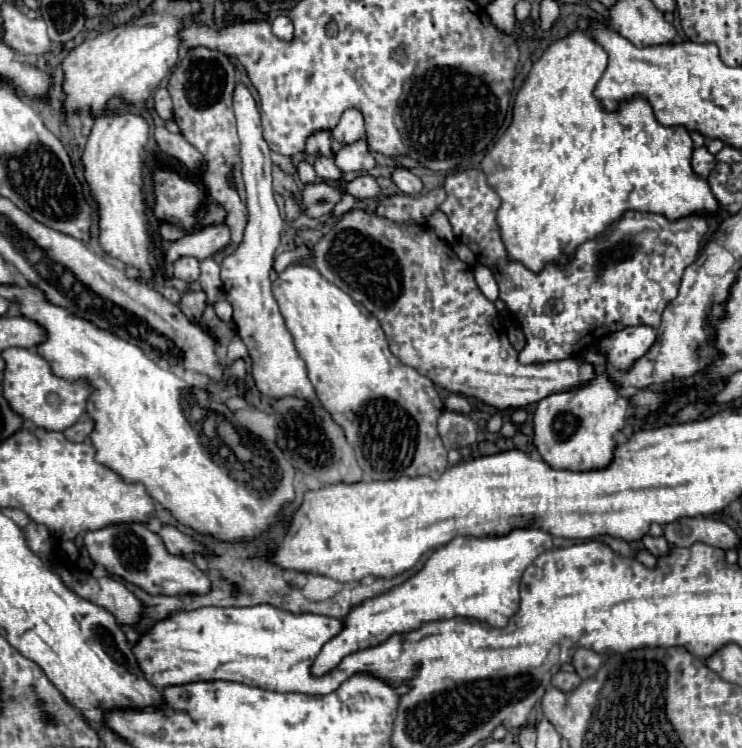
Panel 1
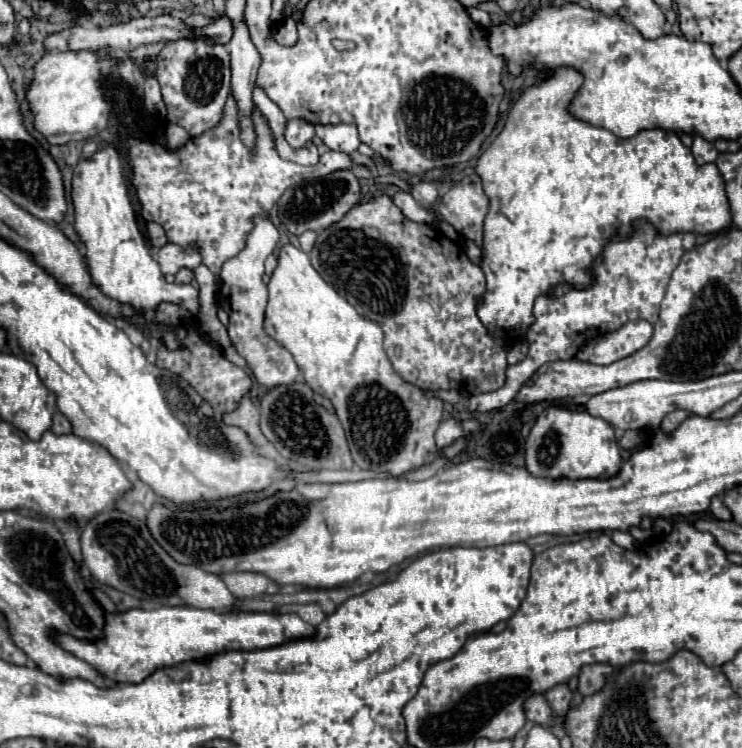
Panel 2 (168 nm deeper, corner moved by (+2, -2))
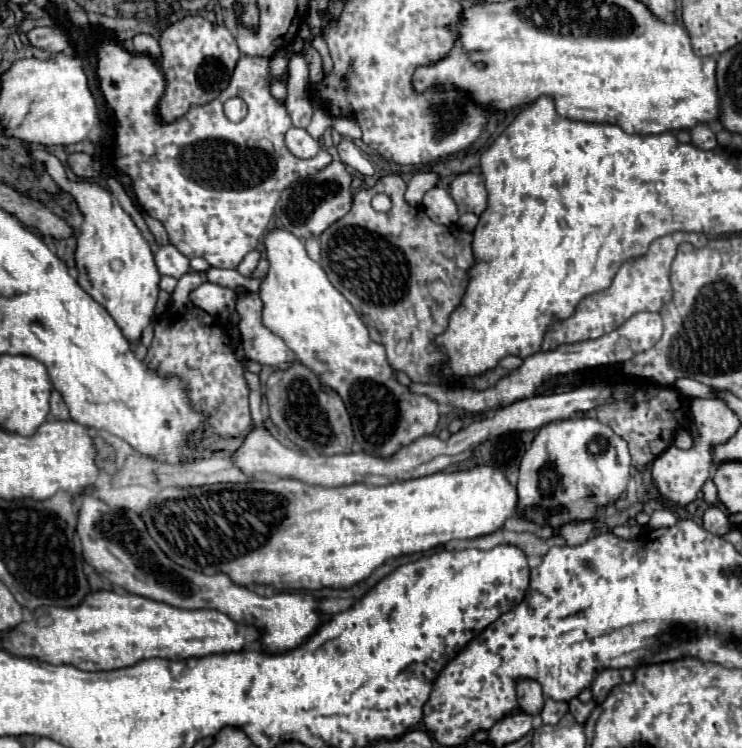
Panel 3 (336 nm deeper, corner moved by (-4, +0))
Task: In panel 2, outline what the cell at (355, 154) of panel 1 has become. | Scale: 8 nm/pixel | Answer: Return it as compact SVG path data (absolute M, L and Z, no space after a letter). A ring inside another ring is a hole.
M229 94L219 124L205 130L197 138L189 138L187 144L183 144L177 150L163 148L161 144L151 144L151 142L137 140L137 138L127 140L129 164L131 164L131 172L133 172L131 182L137 190L137 198L143 208L141 216L145 220L153 220L153 222L161 224L167 234L167 240L171 244L177 244L181 248L187 248L187 246L199 248L197 252L201 254L203 264L215 276L219 276L225 260L237 256L245 248L247 234L253 230L253 216L267 214L289 186L293 186L301 180L307 180L307 178L327 176L329 172L335 172L335 170L349 170L353 166L349 154L341 154L341 152L333 152L333 150L325 152L315 166L299 166L299 164L287 162L287 160L279 158L279 154L275 150L275 142L273 142L273 130L265 122L259 108L253 108L251 120L253 120L253 128L255 128L255 144L249 148L239 138L241 128L239 128L237 102Z

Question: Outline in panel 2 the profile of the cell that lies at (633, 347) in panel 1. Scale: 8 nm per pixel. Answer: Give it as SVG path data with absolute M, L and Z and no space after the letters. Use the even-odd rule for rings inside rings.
M631 320L619 330L603 334L587 342L577 354L575 360L591 364L611 364L633 352L641 350L653 336L653 326L647 320Z

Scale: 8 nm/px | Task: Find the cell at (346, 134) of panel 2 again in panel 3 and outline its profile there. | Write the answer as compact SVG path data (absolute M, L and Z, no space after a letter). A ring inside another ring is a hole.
M343 138L339 144L337 144L337 150L339 150L339 156L341 156L341 162L355 168L357 172L361 172L363 176L373 176L375 174L375 168L373 164L363 158L363 152L355 146L355 142L351 138Z

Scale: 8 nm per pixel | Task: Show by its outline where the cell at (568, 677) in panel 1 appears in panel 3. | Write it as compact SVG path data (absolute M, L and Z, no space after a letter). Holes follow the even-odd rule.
M551 698L545 700L545 708L541 712L541 720L543 724L555 724L563 718L563 714L569 712L569 704L567 702L555 702Z

